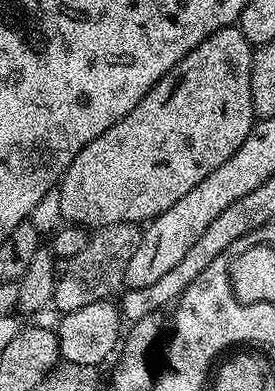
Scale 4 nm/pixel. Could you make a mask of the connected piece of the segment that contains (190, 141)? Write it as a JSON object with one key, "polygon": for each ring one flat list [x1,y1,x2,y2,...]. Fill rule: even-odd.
{"polygon":[[237,25,217,29,184,59,177,61,169,73,141,97,141,101,117,125,105,129,97,141,89,141,69,165,57,184,61,213,68,224,88,229,108,227,114,223,146,224,156,219,169,205,177,205,197,181,205,181,217,165,225,165,249,137,257,116,251,100,251,57,253,44]]}

